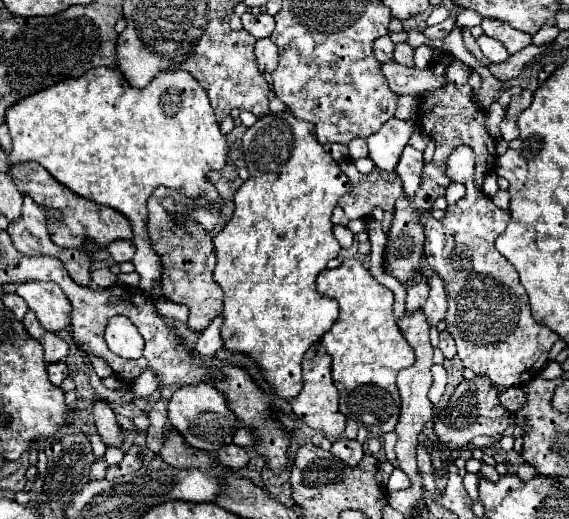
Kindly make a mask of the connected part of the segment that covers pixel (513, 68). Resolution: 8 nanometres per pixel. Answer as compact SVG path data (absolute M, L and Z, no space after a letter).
M545 44L545 46L527 46L527 48L523 48L521 52L517 52L517 54L513 54L513 56L509 56L505 62L501 62L501 64L489 64L487 68L491 70L491 74L497 78L497 80L501 80L501 82L505 82L505 80L511 80L511 78L517 78L519 74L521 74L521 70L523 70L523 66L529 62L529 60L533 60L539 52L543 52L545 48L549 48L551 44Z

